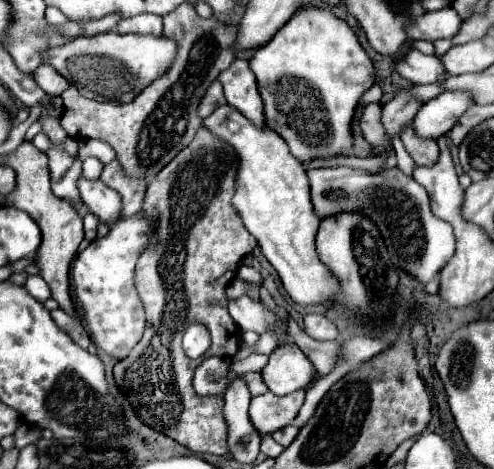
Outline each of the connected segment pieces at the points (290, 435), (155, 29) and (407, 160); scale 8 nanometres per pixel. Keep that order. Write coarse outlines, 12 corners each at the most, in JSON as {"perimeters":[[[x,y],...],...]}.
{"perimeters":[[[294,424],[273,433],[278,444],[286,448],[296,438],[298,428]],[[138,14],[120,20],[118,34],[160,36],[162,18],[156,14]],[[392,138],[398,168],[404,174],[412,174],[414,160],[406,152],[402,140]]]}

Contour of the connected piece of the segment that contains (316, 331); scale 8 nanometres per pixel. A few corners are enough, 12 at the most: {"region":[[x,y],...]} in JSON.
{"region":[[320,314],[304,316],[304,332],[324,342],[338,338],[336,326]]}

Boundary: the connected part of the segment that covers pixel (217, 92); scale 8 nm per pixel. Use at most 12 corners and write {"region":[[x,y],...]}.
{"region":[[210,84],[200,100],[198,116],[210,116],[218,104],[226,104],[222,84]]}

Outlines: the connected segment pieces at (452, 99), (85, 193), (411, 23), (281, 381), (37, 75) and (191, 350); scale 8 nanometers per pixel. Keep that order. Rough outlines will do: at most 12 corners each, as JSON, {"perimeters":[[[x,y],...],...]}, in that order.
{"perimeters":[[[442,92],[412,120],[422,138],[450,132],[474,104],[472,92]],[[80,178],[88,210],[112,226],[122,218],[122,196],[102,180]],[[454,8],[406,22],[410,40],[452,38],[462,26]],[[296,344],[272,352],[262,376],[274,394],[308,388],[318,372]],[[50,64],[34,72],[36,84],[60,96],[70,84]],[[202,322],[188,326],[184,352],[188,358],[204,356],[210,332]]]}

